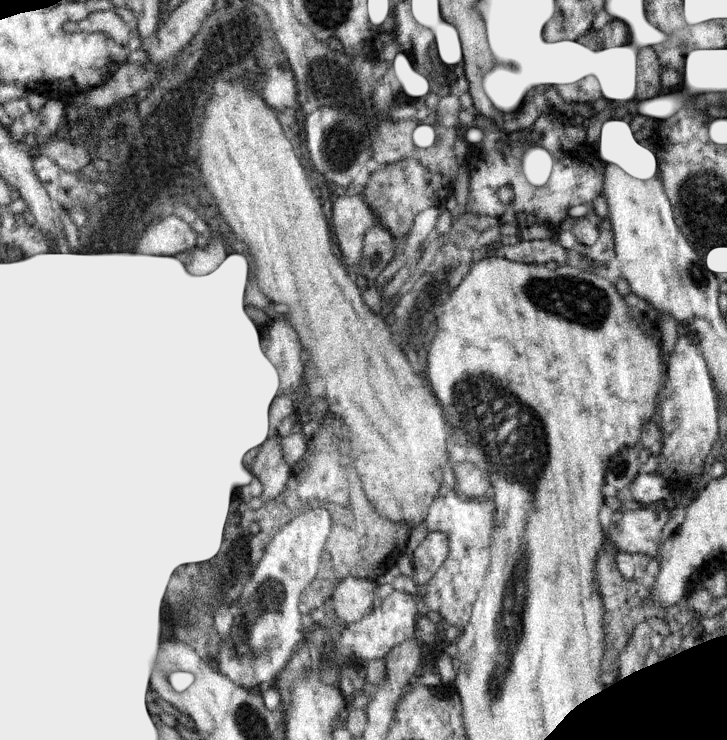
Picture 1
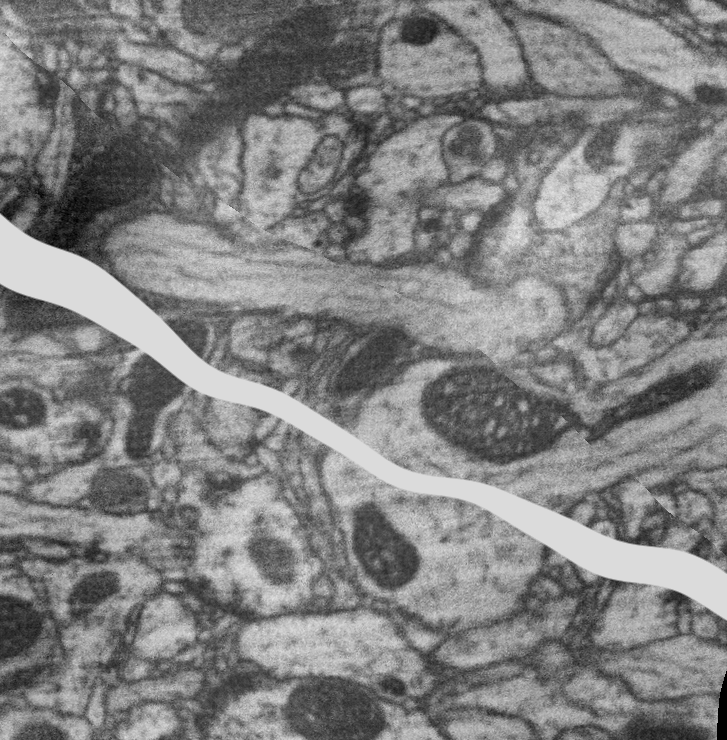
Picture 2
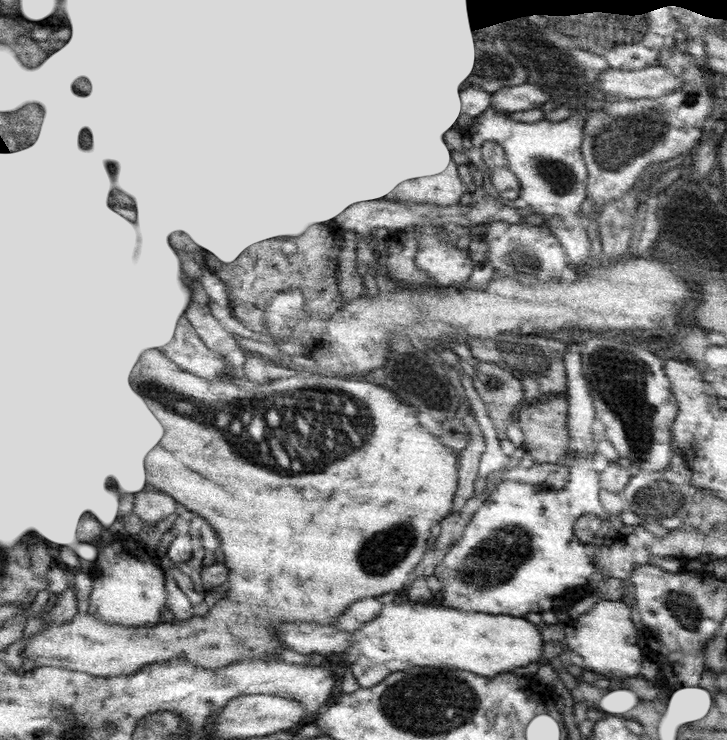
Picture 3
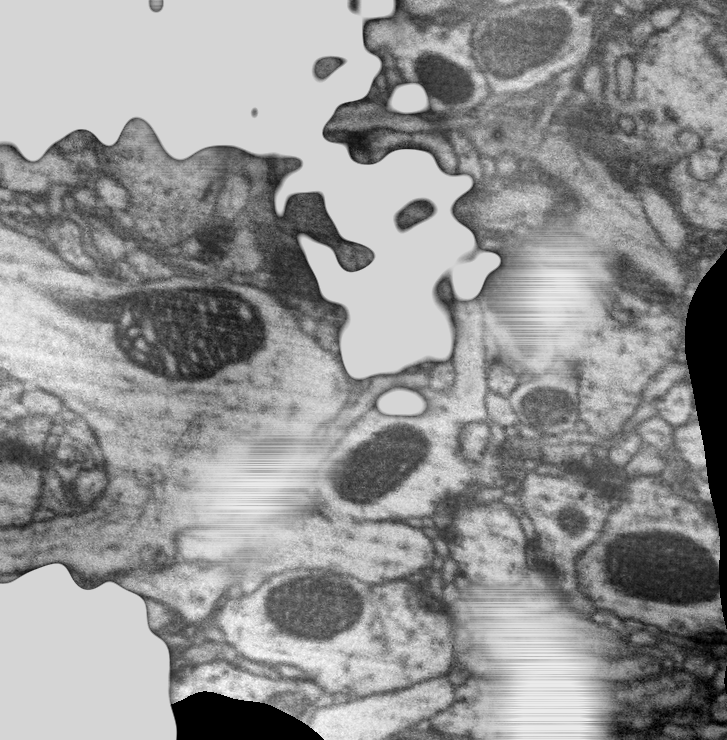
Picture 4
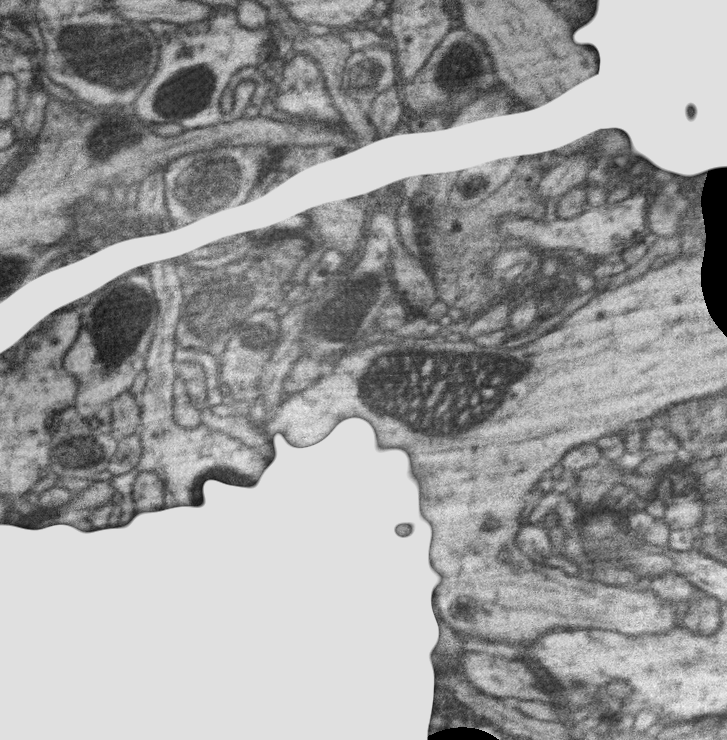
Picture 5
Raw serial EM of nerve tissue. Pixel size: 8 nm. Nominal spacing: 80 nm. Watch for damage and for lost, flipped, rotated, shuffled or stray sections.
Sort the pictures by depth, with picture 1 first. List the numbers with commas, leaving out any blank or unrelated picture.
1, 2, 3, 4, 5

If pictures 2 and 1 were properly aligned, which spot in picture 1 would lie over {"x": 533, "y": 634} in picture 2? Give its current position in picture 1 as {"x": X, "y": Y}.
{"x": 696, "y": 424}

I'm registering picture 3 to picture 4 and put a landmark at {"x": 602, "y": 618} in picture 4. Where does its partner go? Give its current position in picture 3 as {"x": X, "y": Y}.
{"x": 719, "y": 708}

